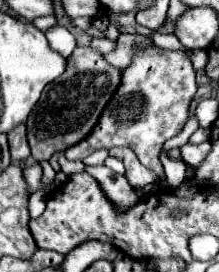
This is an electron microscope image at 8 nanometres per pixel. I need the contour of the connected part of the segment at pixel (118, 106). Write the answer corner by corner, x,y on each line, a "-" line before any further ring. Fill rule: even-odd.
146,48
142,52
136,52
134,62
126,70
122,70
120,90
116,92
116,98
112,98
112,102
106,106
96,130
92,130
92,134
84,142
80,142
80,146
72,146
72,150
66,150
64,156
68,160
84,160
94,150
126,146
134,150
144,166
158,174
162,172
162,164
158,158
162,144
184,128
194,94
196,72
186,54
160,48

